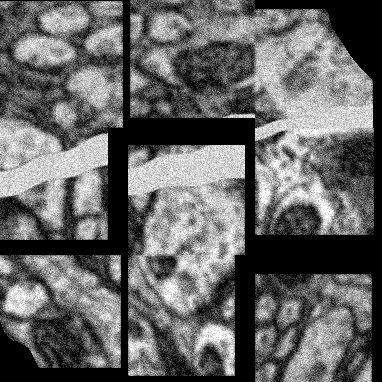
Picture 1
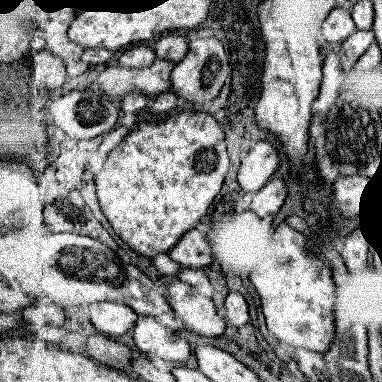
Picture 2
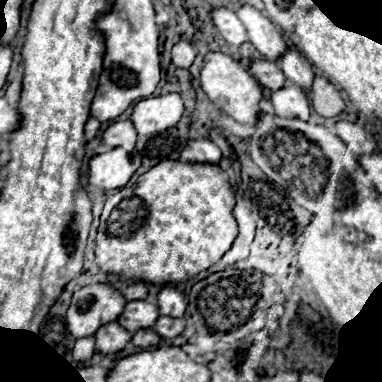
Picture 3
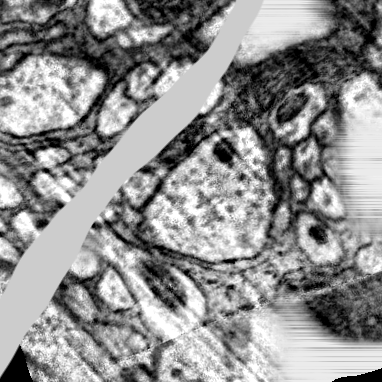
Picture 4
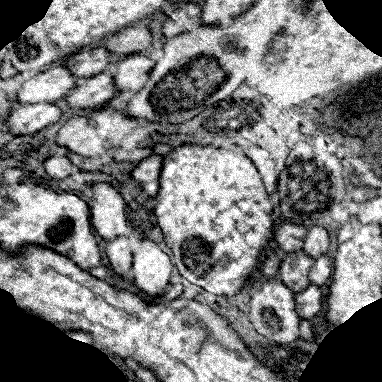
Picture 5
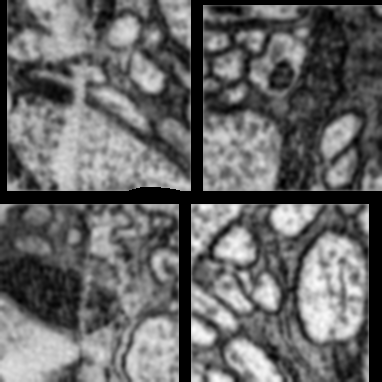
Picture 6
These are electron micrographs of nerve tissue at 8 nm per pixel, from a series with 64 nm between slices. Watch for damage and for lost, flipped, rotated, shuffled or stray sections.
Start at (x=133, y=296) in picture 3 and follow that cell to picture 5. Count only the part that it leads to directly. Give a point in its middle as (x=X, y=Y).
(x=269, y=266)

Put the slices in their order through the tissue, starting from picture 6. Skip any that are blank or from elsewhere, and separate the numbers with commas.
6, 4, 2, 1, 5, 3

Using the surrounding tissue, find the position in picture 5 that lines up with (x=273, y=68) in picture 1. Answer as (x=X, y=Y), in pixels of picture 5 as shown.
(x=248, y=53)

